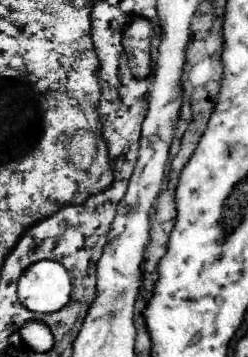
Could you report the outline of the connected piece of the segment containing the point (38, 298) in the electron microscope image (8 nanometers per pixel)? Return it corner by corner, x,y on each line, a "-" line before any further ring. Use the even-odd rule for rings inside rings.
40,260
30,264
18,280
18,298
32,312
56,312
68,304
70,276
60,262

